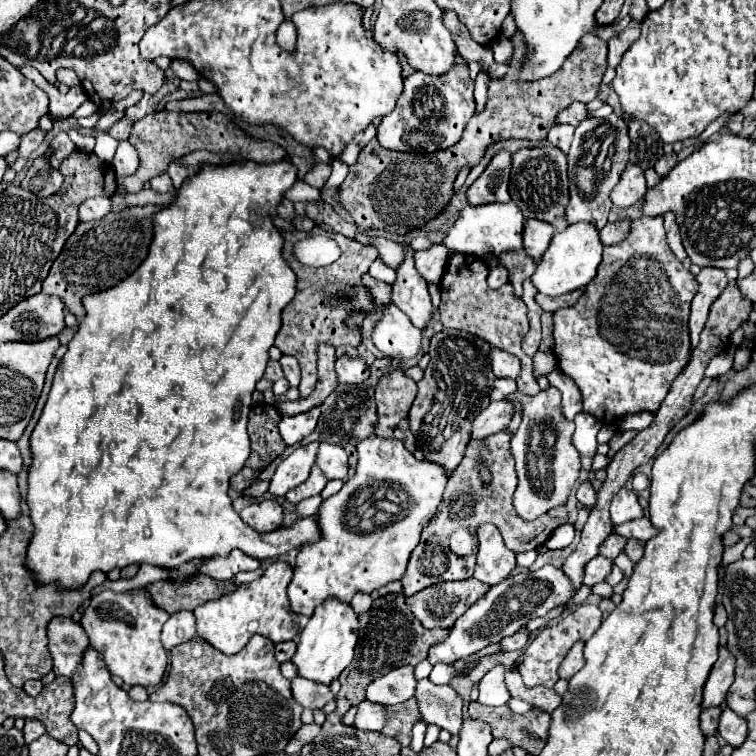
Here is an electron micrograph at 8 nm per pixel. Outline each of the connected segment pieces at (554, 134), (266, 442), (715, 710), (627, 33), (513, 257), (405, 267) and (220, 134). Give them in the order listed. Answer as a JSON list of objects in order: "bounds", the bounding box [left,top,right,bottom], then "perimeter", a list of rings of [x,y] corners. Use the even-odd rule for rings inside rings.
[{"bounds":[547,124,573,152],"perimeter":[[[553,124],[551,130],[547,132],[547,142],[557,146],[559,150],[567,152],[567,146],[571,146],[571,134],[573,134],[573,126],[567,124]]]},{"bounds":[231,404,285,492],"perimeter":[[[253,404],[249,412],[249,438],[251,438],[251,458],[245,462],[243,470],[231,478],[231,488],[243,492],[249,488],[259,472],[267,468],[283,450],[285,442],[279,438],[281,414],[271,404]]]},{"bounds":[701,706,721,734],"perimeter":[[[713,706],[713,708],[703,708],[701,712],[701,730],[703,734],[715,734],[717,732],[717,722],[719,722],[719,714],[721,714],[721,708],[719,706]]]},{"bounds":[609,20,641,68],"perimeter":[[[631,20],[625,30],[617,32],[617,34],[609,40],[609,66],[611,66],[611,68],[617,68],[617,66],[619,66],[623,52],[639,38],[639,30],[641,30],[641,24],[635,22],[635,20]]]},{"bounds":[487,250,537,294],"perimeter":[[[511,250],[511,252],[503,252],[499,256],[495,256],[495,254],[487,254],[487,256],[495,258],[499,262],[499,266],[509,270],[509,282],[513,284],[515,294],[519,294],[523,280],[529,278],[537,266],[537,262],[533,262],[533,258],[527,256],[525,250]]]},{"bounds":[391,250,431,328],"perimeter":[[[405,250],[403,262],[397,266],[397,280],[391,284],[391,304],[395,304],[399,310],[403,310],[409,320],[417,328],[425,328],[431,314],[431,298],[427,292],[427,282],[419,278],[415,266],[413,266],[413,254]]]},{"bounds":[119,110,287,192],"perimeter":[[[157,110],[143,120],[135,122],[131,128],[129,142],[139,152],[141,166],[135,176],[119,178],[119,188],[125,188],[127,192],[139,192],[143,184],[155,176],[161,176],[167,172],[167,166],[181,156],[195,152],[195,150],[211,150],[211,152],[231,152],[233,156],[243,156],[247,160],[255,162],[275,162],[283,160],[287,152],[271,142],[271,140],[257,140],[251,136],[243,136],[241,128],[231,122],[231,118],[223,112],[169,112],[169,110]]]}]

